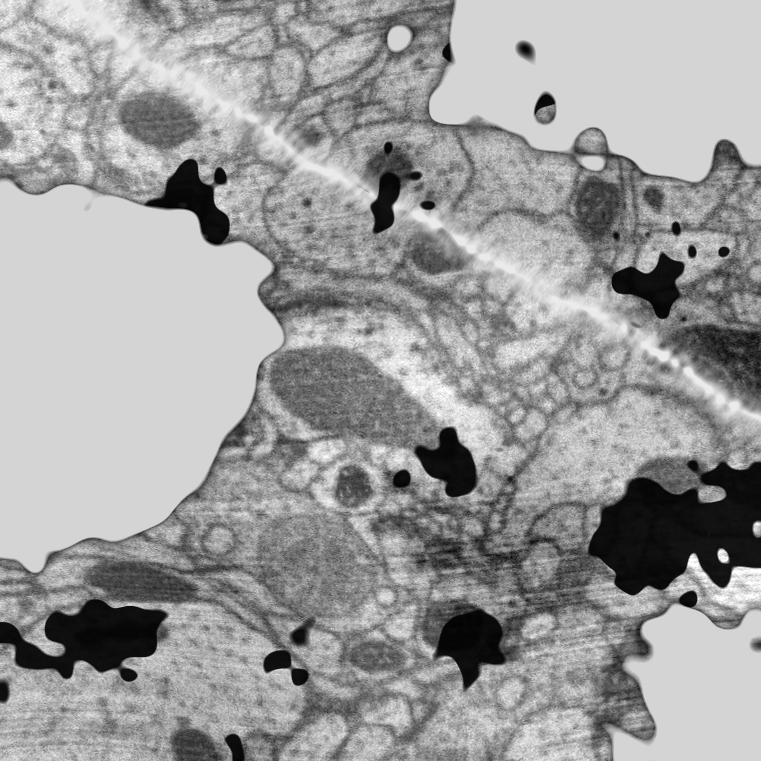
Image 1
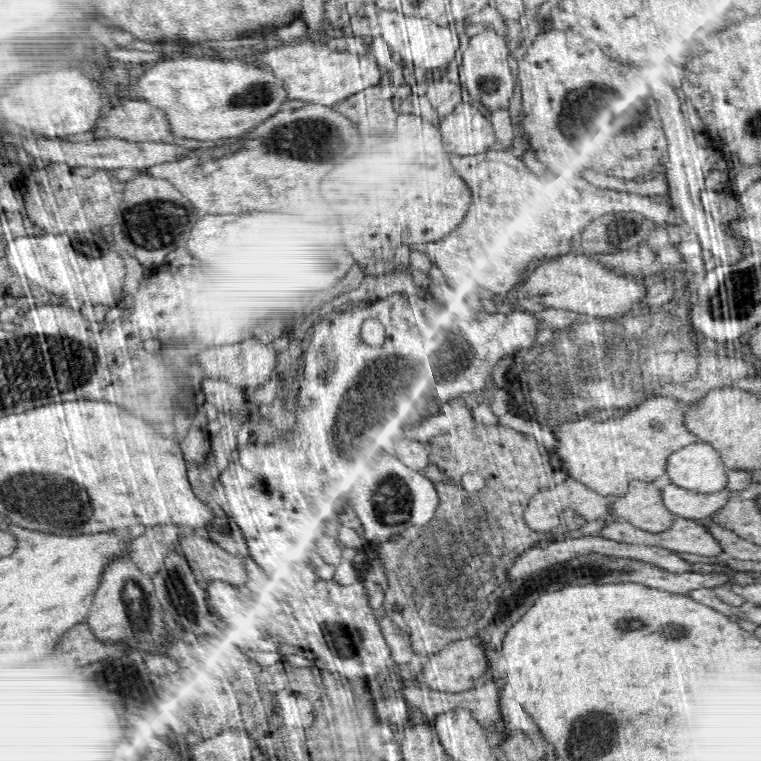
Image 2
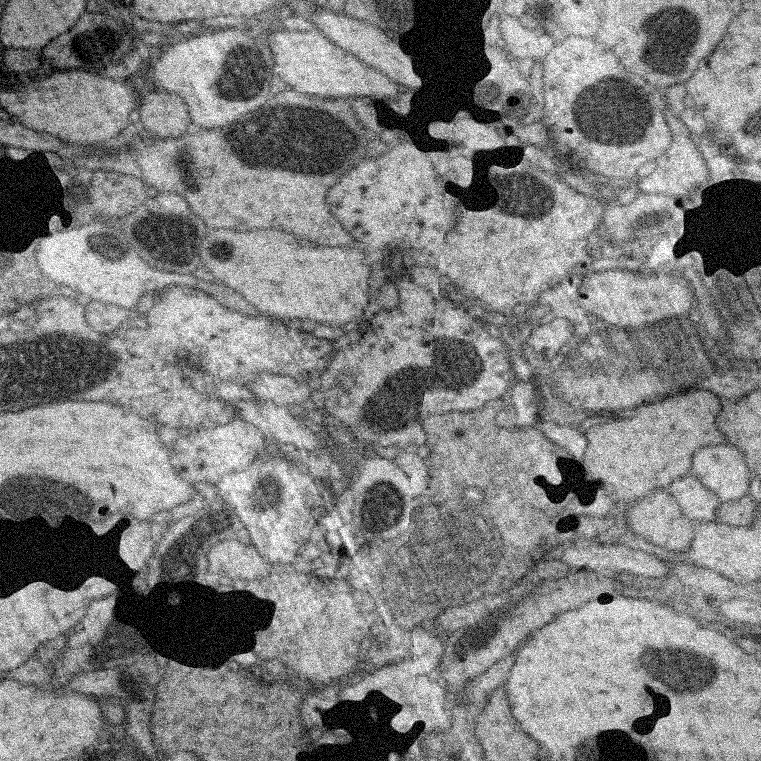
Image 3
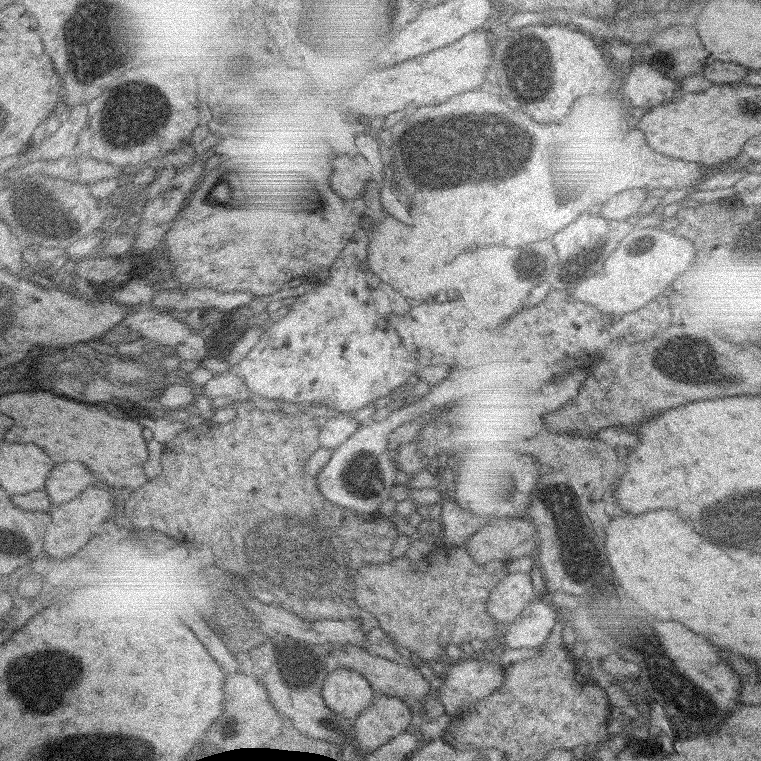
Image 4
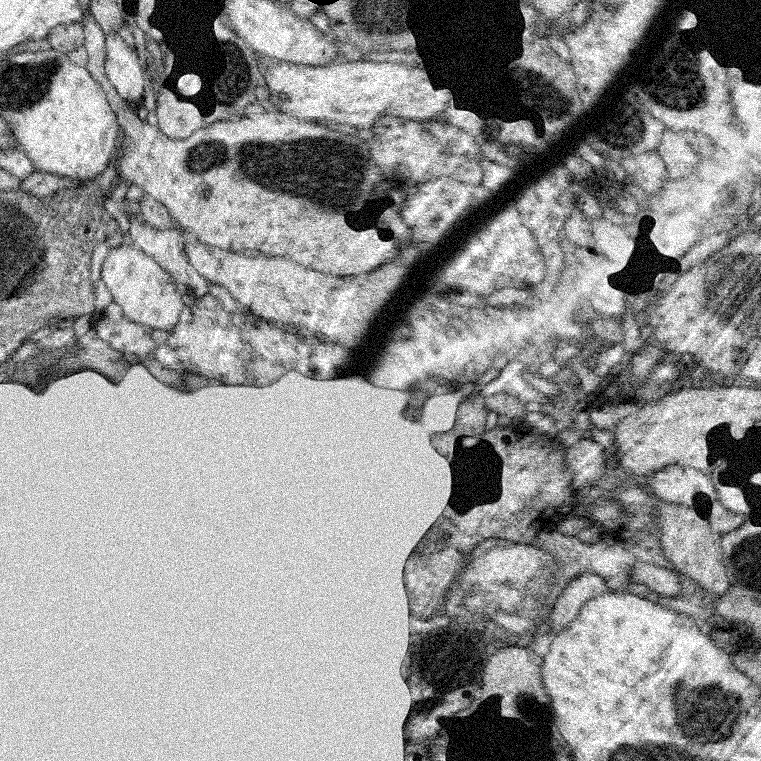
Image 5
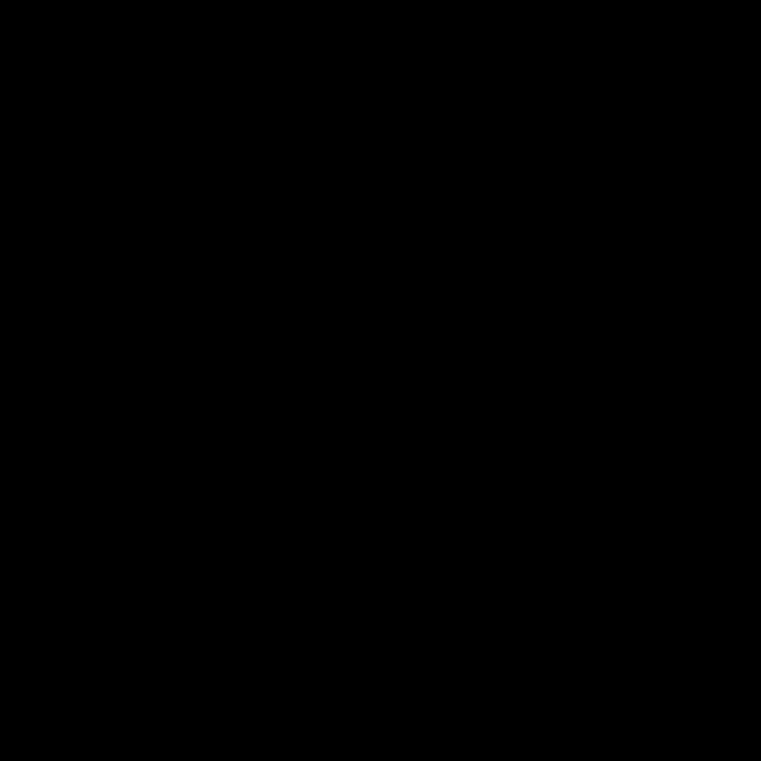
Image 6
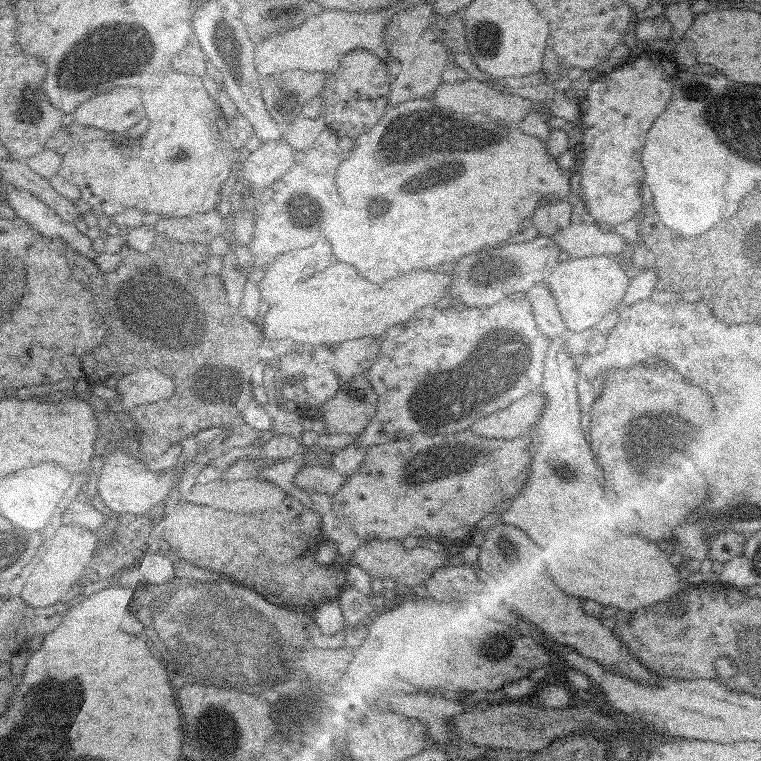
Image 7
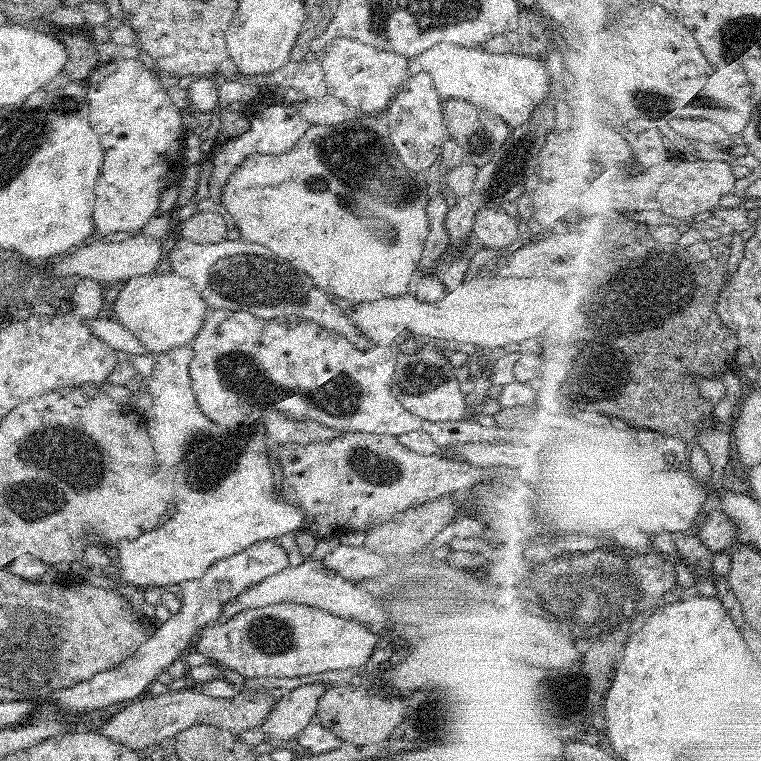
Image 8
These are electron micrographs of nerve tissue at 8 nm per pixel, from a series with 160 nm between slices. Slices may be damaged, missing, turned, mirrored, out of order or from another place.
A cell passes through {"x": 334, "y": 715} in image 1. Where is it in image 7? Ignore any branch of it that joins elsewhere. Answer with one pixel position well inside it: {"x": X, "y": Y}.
{"x": 393, "y": 635}

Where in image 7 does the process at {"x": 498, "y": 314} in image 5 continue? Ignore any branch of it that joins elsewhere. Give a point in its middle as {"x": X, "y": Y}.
{"x": 157, "y": 318}

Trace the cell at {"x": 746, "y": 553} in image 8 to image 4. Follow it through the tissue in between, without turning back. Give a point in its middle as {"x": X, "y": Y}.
{"x": 71, "y": 525}

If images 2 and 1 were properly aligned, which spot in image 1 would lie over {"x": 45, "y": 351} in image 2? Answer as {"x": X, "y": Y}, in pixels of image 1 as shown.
{"x": 686, "y": 348}

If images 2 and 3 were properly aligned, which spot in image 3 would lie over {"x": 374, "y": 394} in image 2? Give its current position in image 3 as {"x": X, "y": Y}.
{"x": 388, "y": 396}

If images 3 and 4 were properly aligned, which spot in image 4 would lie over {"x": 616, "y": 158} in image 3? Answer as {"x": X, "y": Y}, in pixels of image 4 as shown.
{"x": 139, "y": 159}

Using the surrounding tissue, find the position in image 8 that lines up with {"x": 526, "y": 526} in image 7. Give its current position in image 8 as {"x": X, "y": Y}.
{"x": 244, "y": 524}

